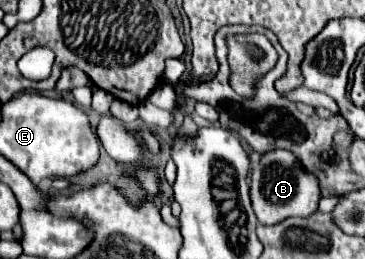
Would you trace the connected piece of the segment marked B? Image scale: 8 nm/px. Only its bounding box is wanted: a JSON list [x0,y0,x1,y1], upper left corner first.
[250,151,320,225]

